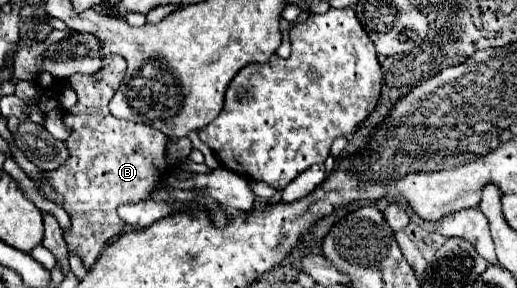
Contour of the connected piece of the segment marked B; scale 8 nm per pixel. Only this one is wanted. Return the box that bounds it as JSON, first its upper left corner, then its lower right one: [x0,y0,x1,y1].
[46,56,168,268]

